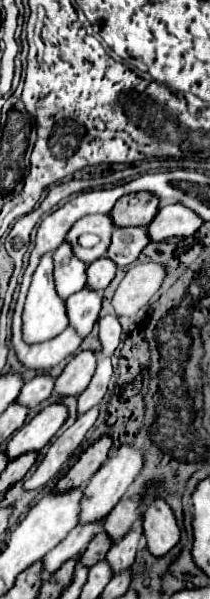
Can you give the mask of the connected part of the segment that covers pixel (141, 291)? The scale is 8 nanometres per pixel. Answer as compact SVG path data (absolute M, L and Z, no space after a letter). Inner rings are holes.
M156 262L132 266L114 294L112 306L116 314L130 316L130 314L136 314L140 308L144 308L144 304L148 304L148 300L162 286L166 272L168 268Z

